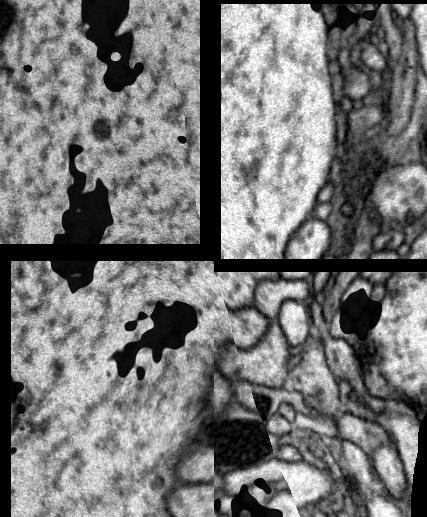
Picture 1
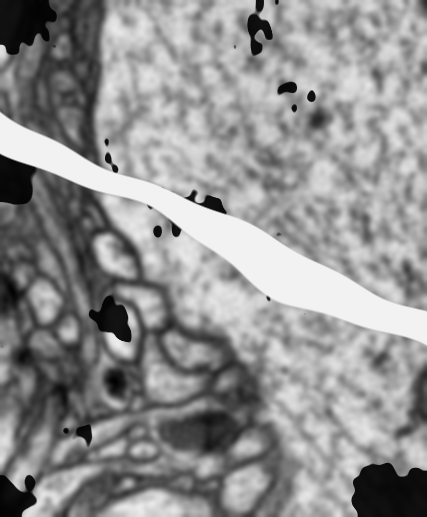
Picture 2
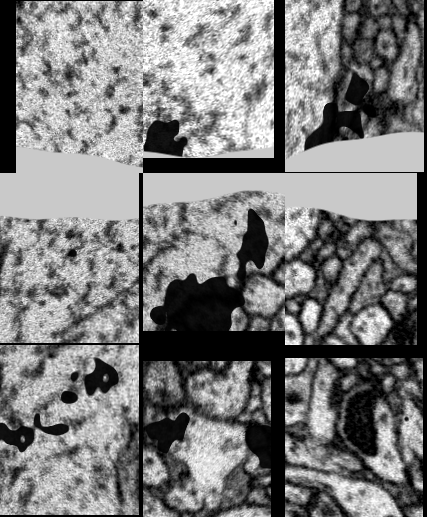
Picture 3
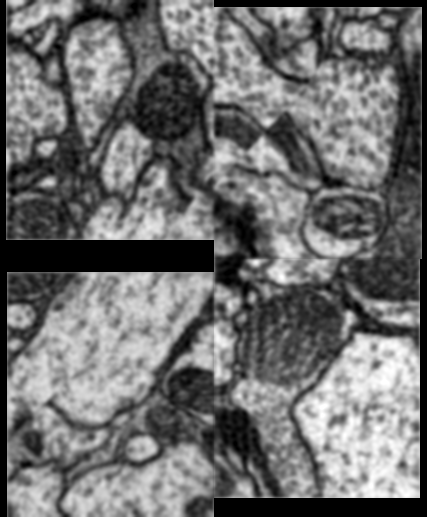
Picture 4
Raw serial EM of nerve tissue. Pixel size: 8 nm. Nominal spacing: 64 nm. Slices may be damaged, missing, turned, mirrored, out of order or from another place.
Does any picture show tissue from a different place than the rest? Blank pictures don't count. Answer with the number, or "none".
4

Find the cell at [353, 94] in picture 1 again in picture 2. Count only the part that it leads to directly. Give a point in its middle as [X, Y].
[61, 79]

